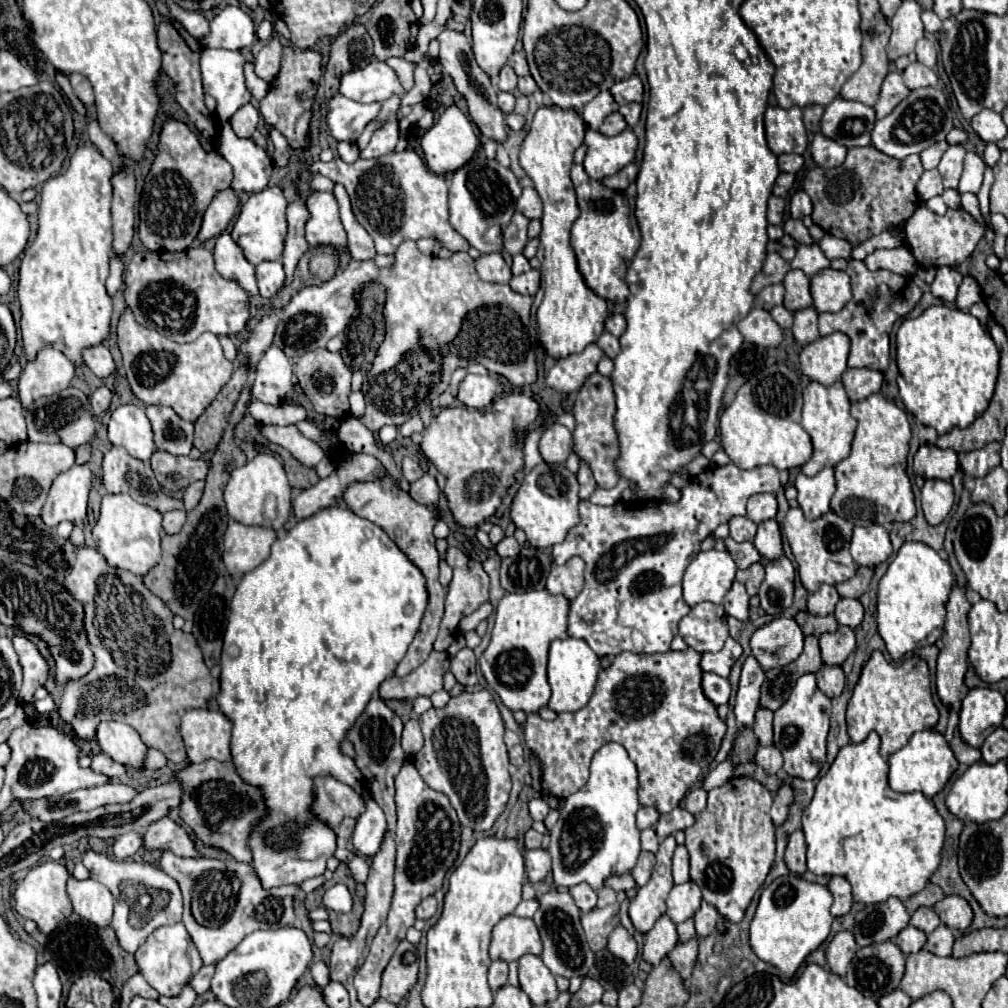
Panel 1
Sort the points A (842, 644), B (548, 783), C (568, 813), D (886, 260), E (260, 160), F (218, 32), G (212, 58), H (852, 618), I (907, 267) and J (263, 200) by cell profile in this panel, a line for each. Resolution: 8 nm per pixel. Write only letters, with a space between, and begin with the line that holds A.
A
B
C
D I
E
F
G
H
J

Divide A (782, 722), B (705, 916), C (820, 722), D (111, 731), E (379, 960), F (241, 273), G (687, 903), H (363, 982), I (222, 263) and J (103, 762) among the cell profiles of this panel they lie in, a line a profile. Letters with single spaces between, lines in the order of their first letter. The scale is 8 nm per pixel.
A C
B
D
E H
F I
G
J

